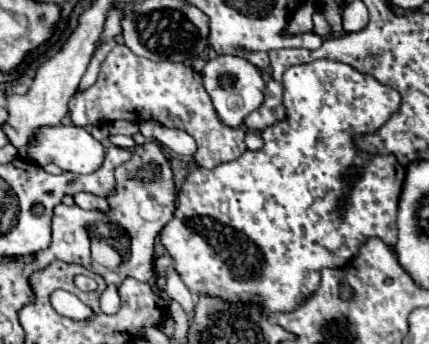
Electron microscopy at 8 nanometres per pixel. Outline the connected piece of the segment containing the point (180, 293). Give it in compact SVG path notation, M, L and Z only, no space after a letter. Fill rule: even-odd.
M173 268L167 274L167 296L171 300L177 300L183 306L183 310L189 314L189 318L191 318L191 310L195 308L195 296L187 290L187 286L181 280L181 276Z

